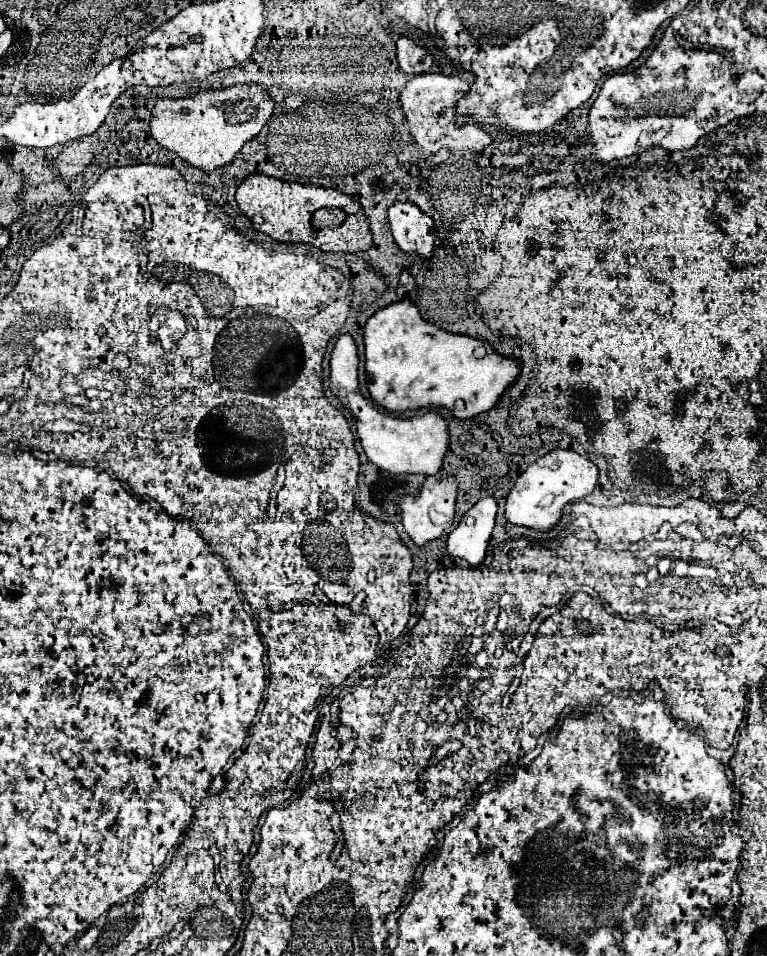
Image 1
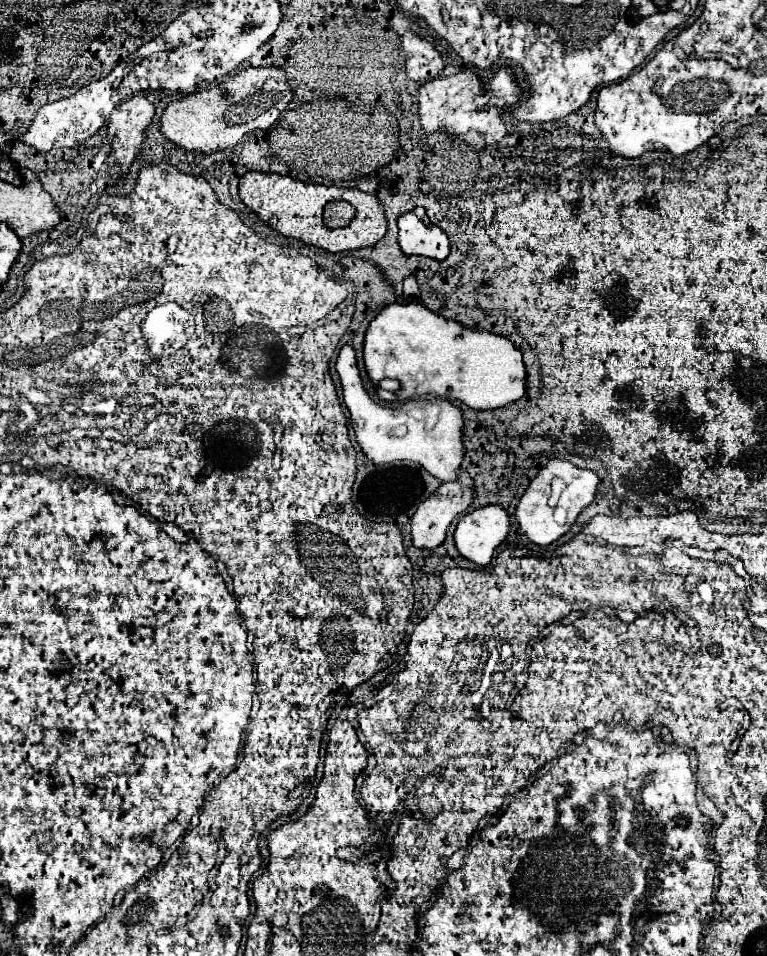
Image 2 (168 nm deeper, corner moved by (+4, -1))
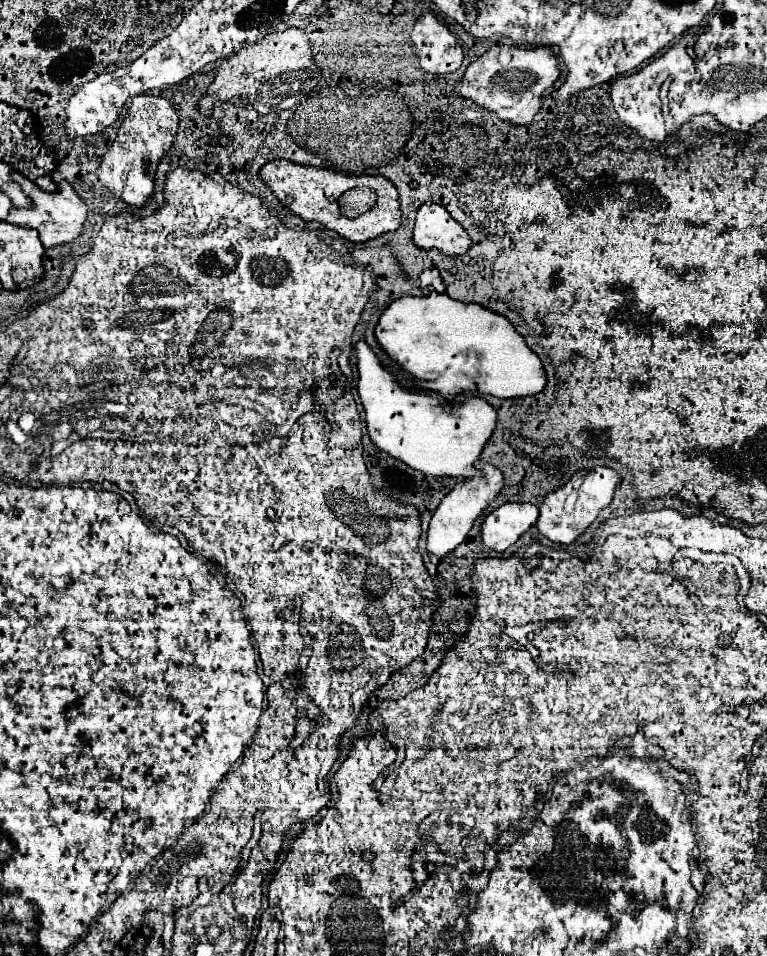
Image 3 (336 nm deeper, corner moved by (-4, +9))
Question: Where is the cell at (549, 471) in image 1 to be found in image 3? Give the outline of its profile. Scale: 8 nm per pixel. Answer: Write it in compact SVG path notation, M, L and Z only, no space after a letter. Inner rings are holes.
M597 467L591 473L575 473L567 485L549 493L541 503L539 507L541 515L537 521L539 531L553 543L563 543L563 545L575 543L585 533L585 529L597 519L599 511L613 501L617 483L619 475L609 467Z

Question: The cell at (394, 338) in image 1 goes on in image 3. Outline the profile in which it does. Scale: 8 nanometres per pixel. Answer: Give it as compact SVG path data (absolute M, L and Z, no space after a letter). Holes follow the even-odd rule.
M431 293L427 297L401 297L393 301L381 315L375 329L377 341L383 351L395 359L407 373L415 377L419 389L429 389L445 399L453 399L465 391L479 391L485 395L515 399L531 397L545 389L547 377L539 357L527 347L525 339L515 331L515 327L503 317L485 309L477 303L455 301L445 293Z

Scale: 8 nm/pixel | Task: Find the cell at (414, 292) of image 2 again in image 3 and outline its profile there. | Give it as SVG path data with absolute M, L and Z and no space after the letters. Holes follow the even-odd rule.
M425 269L425 271L421 273L419 281L421 281L421 291L423 291L423 295L429 295L431 291L445 293L445 283L443 283L443 279L441 279L441 275L439 275L437 269Z

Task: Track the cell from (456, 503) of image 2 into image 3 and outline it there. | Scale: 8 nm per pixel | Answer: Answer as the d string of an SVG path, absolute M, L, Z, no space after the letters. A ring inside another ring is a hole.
M489 469L483 475L475 475L473 479L467 479L463 483L457 483L455 489L443 497L441 505L433 513L429 533L427 533L427 551L437 555L437 557L447 557L451 555L469 535L475 519L485 511L489 503L495 501L495 497L503 489L503 473L499 469Z

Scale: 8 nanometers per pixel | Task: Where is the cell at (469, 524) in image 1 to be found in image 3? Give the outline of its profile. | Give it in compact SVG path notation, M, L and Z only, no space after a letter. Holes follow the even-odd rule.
M505 503L483 521L483 545L495 551L507 551L525 531L535 525L539 507L531 503Z

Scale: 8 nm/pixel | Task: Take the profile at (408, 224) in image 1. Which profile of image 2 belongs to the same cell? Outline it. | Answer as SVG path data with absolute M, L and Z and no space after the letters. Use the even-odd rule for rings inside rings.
M415 207L397 219L399 245L405 255L425 255L437 261L449 255L447 235L429 221L423 207Z

